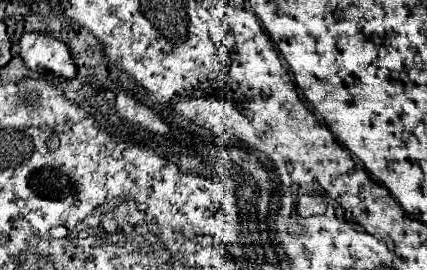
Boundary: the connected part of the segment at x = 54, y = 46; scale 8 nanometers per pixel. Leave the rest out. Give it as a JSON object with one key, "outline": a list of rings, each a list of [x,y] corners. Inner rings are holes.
{"outline":[[[30,32],[18,42],[18,54],[30,70],[48,70],[52,76],[72,80],[76,66],[68,52],[68,46],[52,36]]]}

